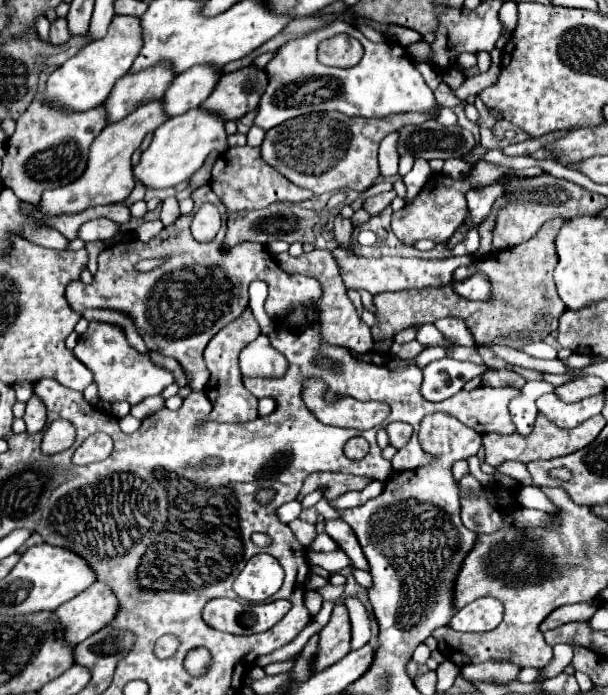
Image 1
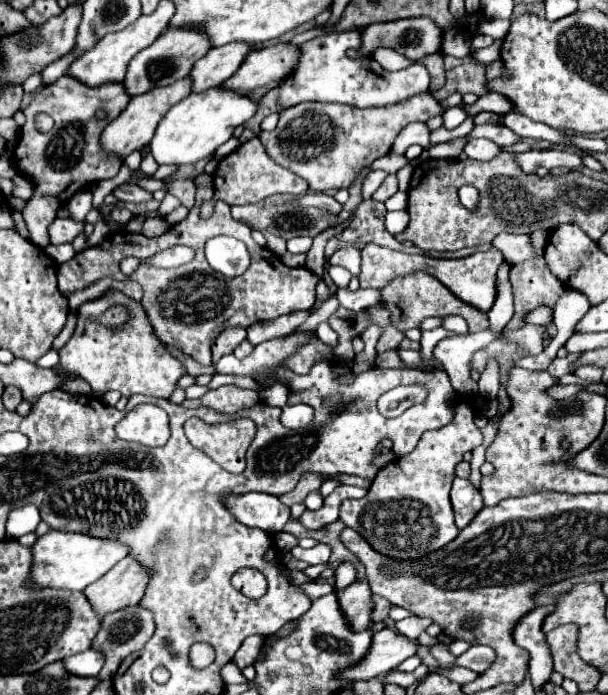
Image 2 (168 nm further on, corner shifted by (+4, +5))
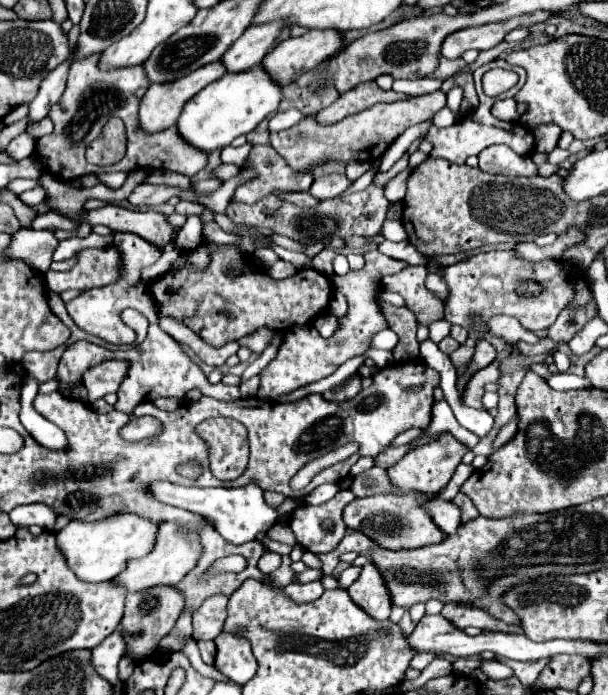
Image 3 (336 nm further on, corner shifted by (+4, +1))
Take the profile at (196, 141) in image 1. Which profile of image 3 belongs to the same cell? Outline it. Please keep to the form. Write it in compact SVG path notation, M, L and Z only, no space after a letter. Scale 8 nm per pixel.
M260 66L242 72L226 74L216 82L200 90L192 100L188 100L176 120L176 128L182 140L200 152L214 152L228 146L234 138L254 130L266 116L270 116L280 104L280 86L270 78Z

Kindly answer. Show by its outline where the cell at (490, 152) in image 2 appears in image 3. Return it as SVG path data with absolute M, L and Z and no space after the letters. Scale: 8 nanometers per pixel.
M496 144L488 146L478 154L478 168L490 174L504 174L504 176L536 176L538 166L530 156L516 156L508 146Z

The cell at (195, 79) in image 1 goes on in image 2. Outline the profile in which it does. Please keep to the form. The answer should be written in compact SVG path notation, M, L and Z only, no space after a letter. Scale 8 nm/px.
M226 44L224 48L212 48L204 58L194 64L190 72L194 80L192 92L202 92L226 82L240 68L250 52L250 44Z

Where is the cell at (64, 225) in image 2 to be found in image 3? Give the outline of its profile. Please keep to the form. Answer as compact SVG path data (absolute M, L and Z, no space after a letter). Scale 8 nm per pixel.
M22 228L18 234L12 236L8 256L24 258L24 262L32 264L32 268L46 272L56 246L58 246L58 238L52 230Z

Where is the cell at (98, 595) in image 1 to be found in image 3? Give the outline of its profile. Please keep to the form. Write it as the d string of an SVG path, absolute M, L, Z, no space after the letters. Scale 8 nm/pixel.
M164 522L164 524L160 524L160 530L156 534L152 552L144 558L130 560L126 564L124 572L120 572L120 576L116 576L112 580L112 584L126 588L126 592L144 592L154 586L174 586L174 584L178 584L180 578L184 578L194 568L198 556L200 556L200 542L198 542L196 532Z

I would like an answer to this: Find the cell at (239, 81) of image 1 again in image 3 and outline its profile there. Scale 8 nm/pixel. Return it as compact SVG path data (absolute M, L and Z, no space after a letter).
M310 30L302 36L280 42L264 56L260 66L264 66L264 70L278 80L278 84L288 86L298 80L300 74L316 68L324 58L338 52L340 42L340 32Z

